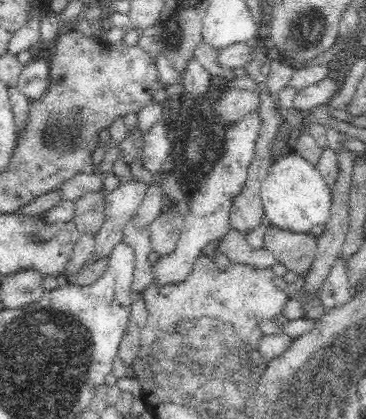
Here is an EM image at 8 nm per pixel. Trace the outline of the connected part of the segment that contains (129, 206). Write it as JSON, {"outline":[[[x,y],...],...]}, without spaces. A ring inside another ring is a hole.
{"outline":[[[132,180],[120,182],[110,191],[104,188],[96,190],[104,193],[105,218],[95,236],[95,253],[87,260],[87,264],[109,256],[114,246],[121,241],[124,227],[132,220],[132,216],[135,216],[138,206],[144,200],[147,186],[146,182]]]}

